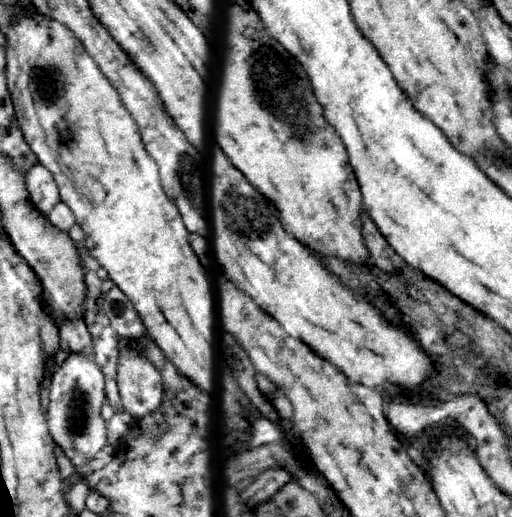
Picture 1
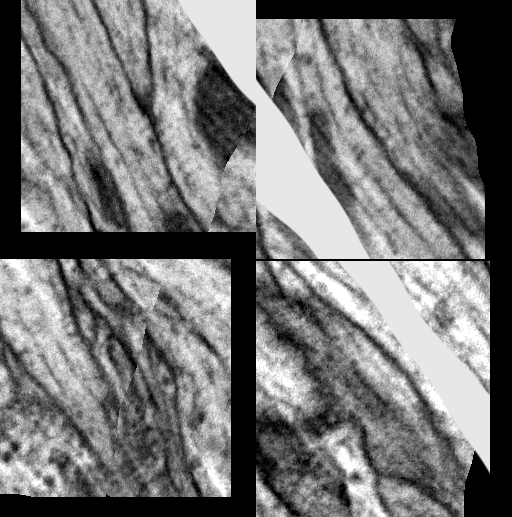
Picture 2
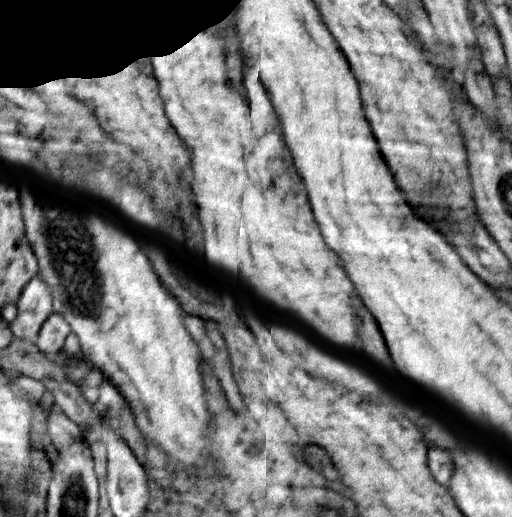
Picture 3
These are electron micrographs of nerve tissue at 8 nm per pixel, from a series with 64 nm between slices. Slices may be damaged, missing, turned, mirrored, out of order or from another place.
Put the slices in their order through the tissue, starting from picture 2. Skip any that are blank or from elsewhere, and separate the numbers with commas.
2, 1, 3

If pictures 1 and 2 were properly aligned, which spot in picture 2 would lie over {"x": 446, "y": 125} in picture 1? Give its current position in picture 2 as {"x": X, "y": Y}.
{"x": 387, "y": 141}

